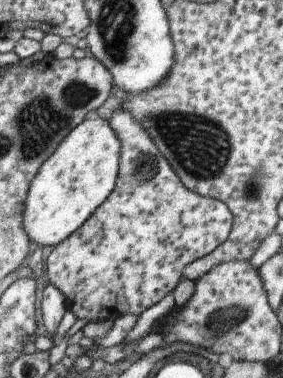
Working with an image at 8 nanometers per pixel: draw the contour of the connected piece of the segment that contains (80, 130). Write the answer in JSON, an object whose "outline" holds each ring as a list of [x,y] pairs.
{"outline":[[[95,115],[88,117],[65,138],[29,186],[24,203],[24,230],[33,243],[41,247],[57,247],[84,227],[97,208],[109,199],[121,174],[121,142],[110,120]]]}

